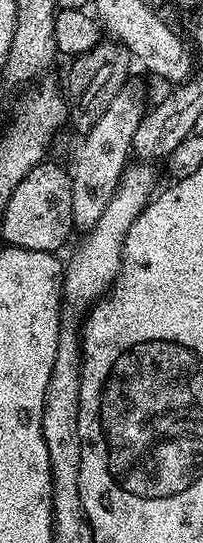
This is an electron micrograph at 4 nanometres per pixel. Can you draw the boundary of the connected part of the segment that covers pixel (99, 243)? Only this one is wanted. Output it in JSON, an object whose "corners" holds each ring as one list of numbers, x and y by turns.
{"corners":[[138,165,138,168,127,169,123,172,111,200,100,219,81,236,82,244,74,251,70,263,65,264,62,276,62,306,65,314,87,314,88,308,113,284,122,264,124,241,128,237,128,229,140,217,152,196,155,194,154,171,150,165]]}

